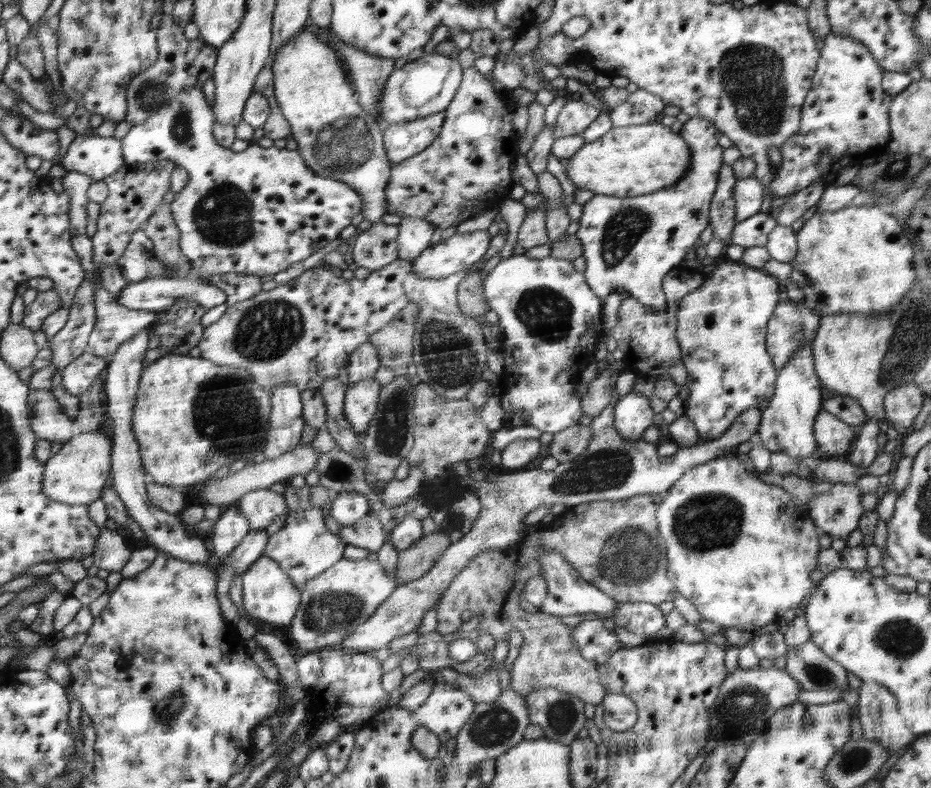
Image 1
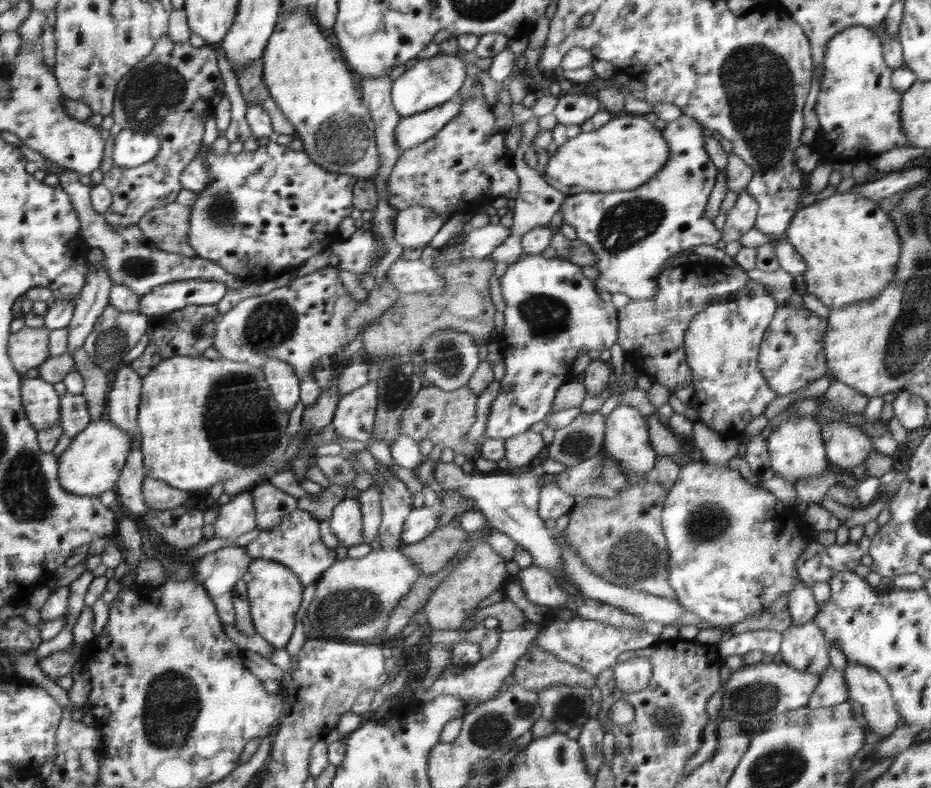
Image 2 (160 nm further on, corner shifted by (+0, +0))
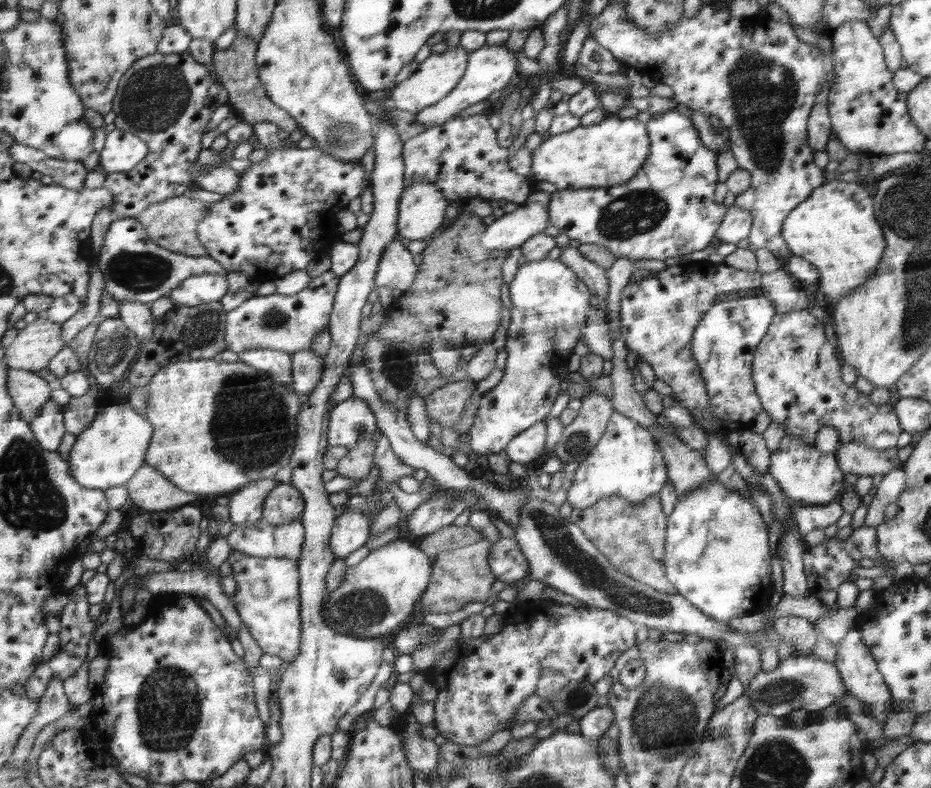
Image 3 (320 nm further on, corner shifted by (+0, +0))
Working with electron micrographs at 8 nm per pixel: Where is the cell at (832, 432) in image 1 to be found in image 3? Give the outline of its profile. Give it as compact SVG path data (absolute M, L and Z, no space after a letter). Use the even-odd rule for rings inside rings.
M852 441L840 444L835 455L838 468L850 480L857 476L884 476L892 470L903 469L898 447L878 450Z

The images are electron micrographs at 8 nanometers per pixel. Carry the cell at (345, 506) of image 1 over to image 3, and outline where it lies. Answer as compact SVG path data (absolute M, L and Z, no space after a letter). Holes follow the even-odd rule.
M343 510L342 516L334 521L333 537L330 544L336 558L346 559L369 542L369 520L362 512Z

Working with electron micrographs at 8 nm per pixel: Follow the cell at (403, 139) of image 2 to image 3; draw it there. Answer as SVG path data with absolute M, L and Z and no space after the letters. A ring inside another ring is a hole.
M506 44L502 46L485 45L482 49L474 50L469 53L468 70L465 71L464 78L440 102L425 108L424 111L415 113L415 119L411 124L422 124L426 128L438 126L440 123L449 121L468 106L482 102L490 95L498 96L508 86L510 78L519 74L518 64L517 52L510 52L506 48Z

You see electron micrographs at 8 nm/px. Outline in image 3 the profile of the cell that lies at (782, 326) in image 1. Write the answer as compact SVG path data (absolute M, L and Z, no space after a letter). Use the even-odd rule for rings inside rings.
M808 309L776 313L768 332L758 343L751 365L756 395L760 398L762 411L768 413L774 423L784 425L785 433L792 435L794 439L814 446L819 430L832 426L838 431L839 445L854 441L878 450L897 447L896 442L903 430L899 426L895 407L889 403L874 406L868 395L860 394L854 385L847 386L842 382L842 362L836 355L836 347L826 338L824 324Z

